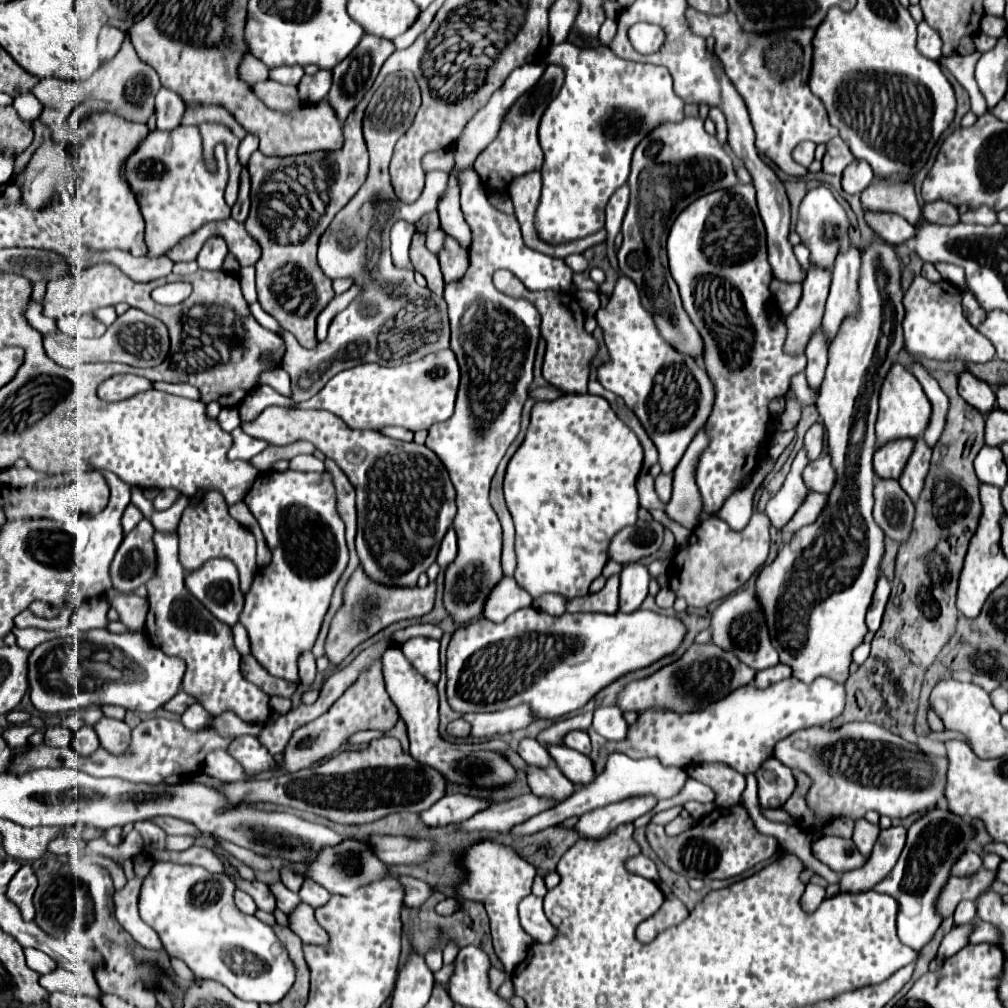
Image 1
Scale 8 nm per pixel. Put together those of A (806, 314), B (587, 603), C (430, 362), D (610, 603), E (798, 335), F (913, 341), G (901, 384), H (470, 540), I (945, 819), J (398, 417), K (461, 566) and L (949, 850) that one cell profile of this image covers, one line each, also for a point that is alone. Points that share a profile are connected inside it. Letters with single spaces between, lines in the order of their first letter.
A E
B D
C J
F
G
H K
I L

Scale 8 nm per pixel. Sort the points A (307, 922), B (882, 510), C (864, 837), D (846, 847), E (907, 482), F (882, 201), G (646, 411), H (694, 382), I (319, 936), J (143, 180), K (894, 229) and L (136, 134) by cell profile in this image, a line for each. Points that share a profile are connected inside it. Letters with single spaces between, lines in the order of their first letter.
A I
B
C
D
E
F
G H
J
K
L

